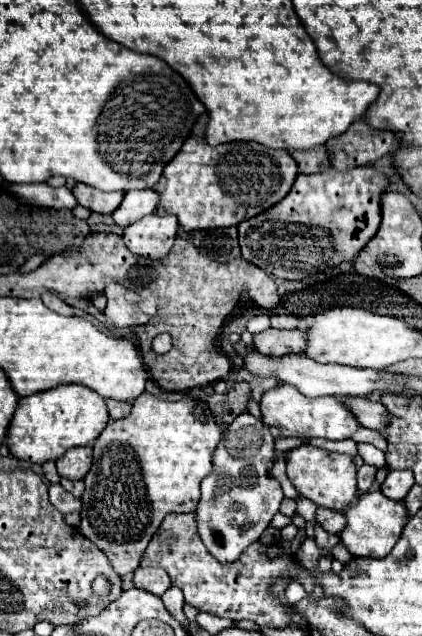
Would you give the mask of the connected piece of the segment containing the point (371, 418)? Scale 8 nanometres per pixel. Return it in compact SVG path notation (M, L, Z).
M343 399L355 413L357 421L367 427L367 429L375 429L375 431L385 431L391 423L391 413L387 411L387 407L381 401L369 401L369 399Z

